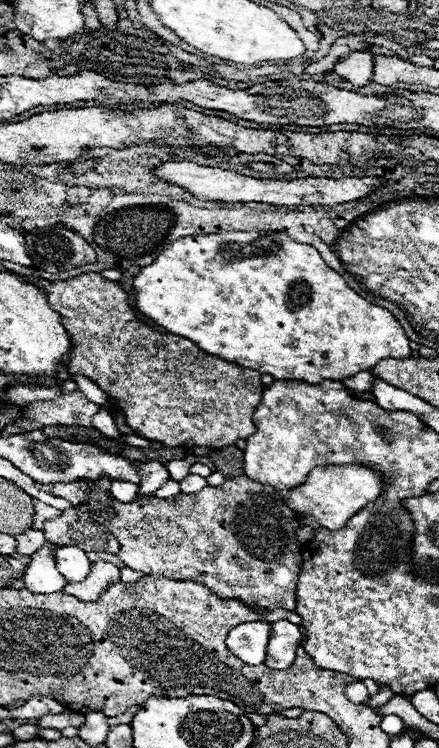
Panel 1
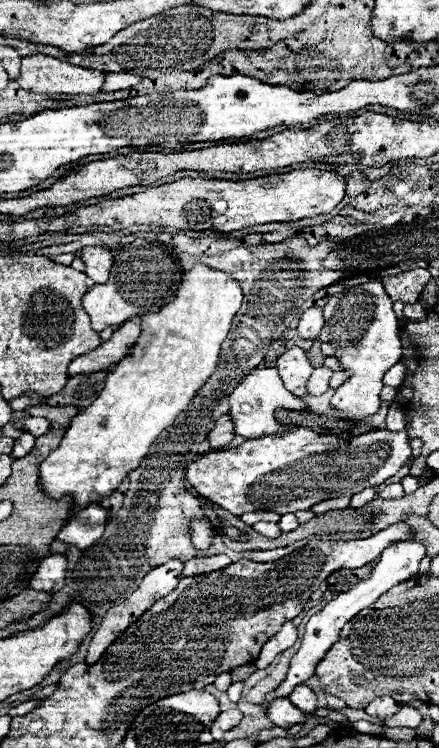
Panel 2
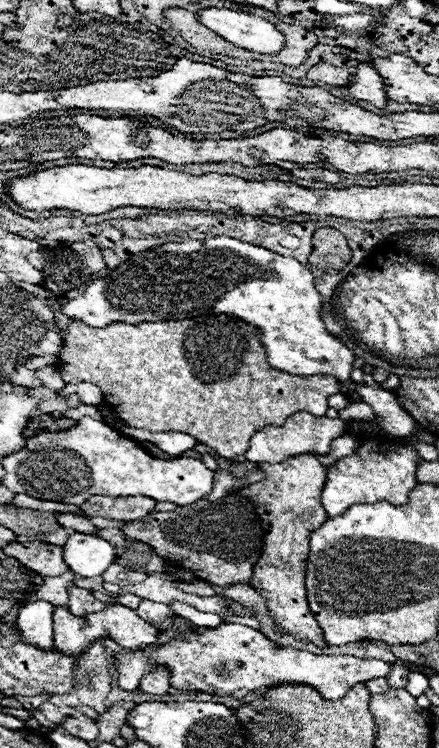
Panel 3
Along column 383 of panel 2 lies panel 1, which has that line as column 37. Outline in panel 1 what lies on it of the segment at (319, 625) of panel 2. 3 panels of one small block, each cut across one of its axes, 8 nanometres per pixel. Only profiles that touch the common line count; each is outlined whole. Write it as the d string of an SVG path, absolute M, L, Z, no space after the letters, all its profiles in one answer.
M50 542L44 544L42 550L38 550L24 574L24 588L30 590L32 594L54 594L62 592L62 588L68 584L62 574L56 568L54 556L48 556L46 552L50 550Z

